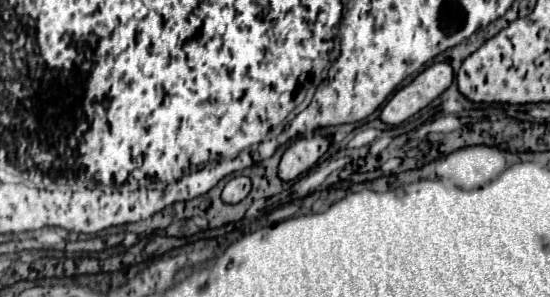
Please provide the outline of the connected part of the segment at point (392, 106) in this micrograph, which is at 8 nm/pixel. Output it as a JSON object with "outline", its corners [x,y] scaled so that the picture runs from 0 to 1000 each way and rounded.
{"outline":[[[789,212],[771,232],[749,279],[727,300],[695,367],[693,407],[705,421],[724,421],[785,347],[804,306],[822,279],[822,226],[815,212]]]}

